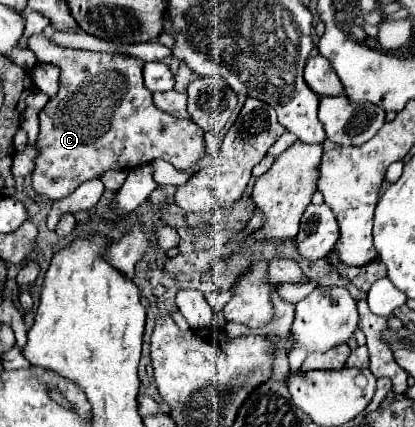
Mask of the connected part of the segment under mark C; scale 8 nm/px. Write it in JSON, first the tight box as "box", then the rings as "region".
{"box":[27,32,205,200],"region":[[[47,32],[27,38],[27,48],[35,50],[39,62],[53,60],[61,64],[59,92],[39,112],[39,138],[37,158],[33,170],[33,190],[49,200],[61,200],[75,192],[75,188],[87,180],[101,178],[109,170],[131,170],[141,164],[149,164],[157,158],[171,162],[177,170],[193,168],[205,156],[205,138],[201,128],[191,120],[179,120],[167,112],[155,108],[151,92],[143,84],[143,60],[123,54],[101,54],[89,50],[63,48],[47,38]]]}

